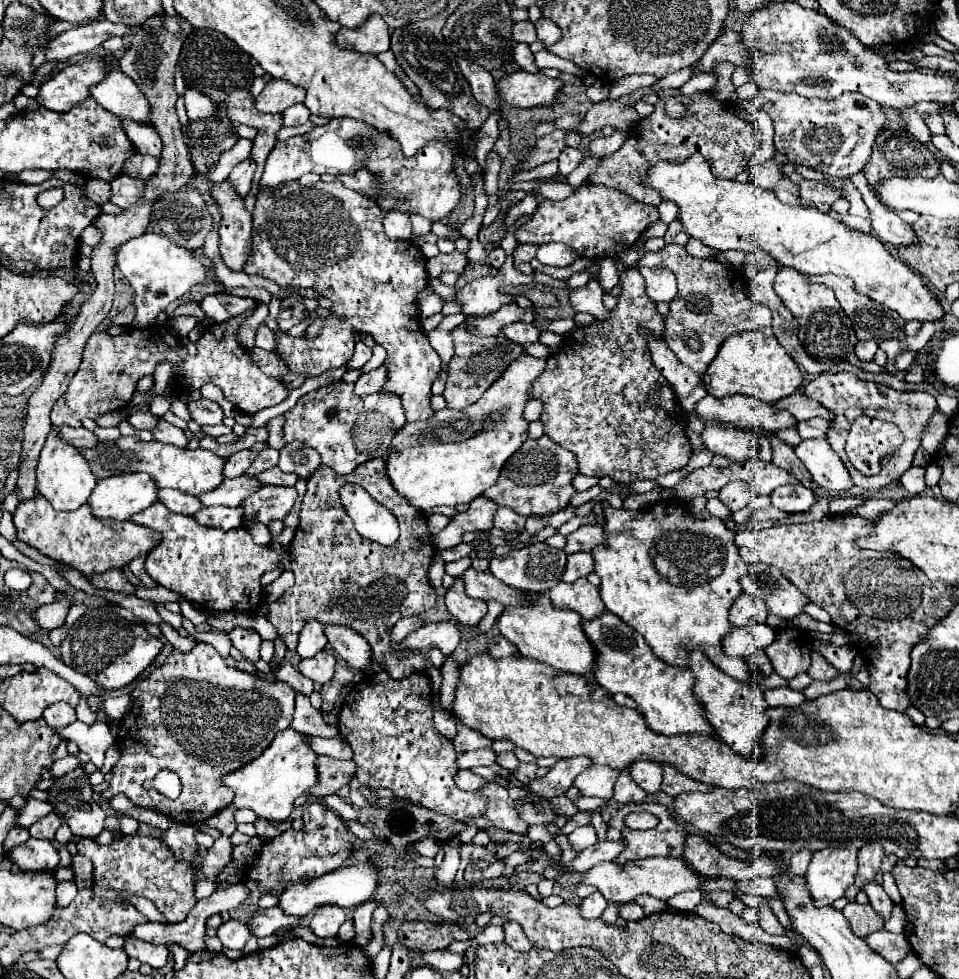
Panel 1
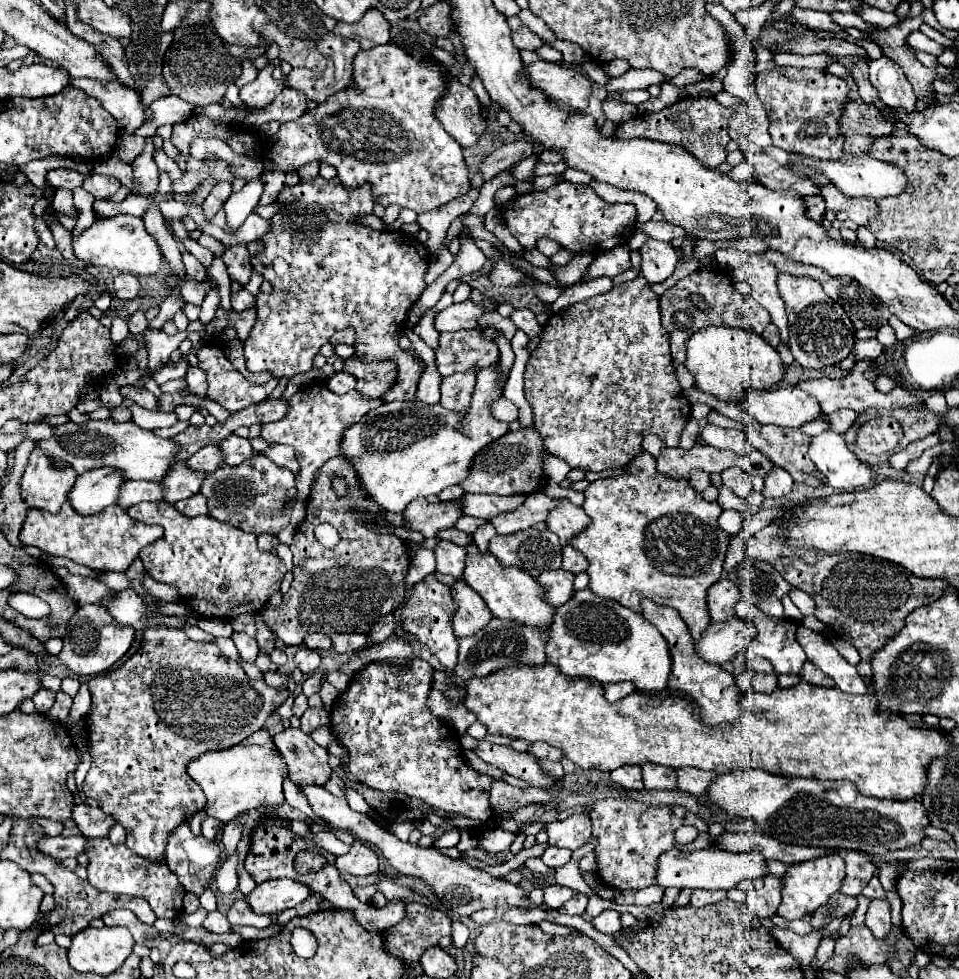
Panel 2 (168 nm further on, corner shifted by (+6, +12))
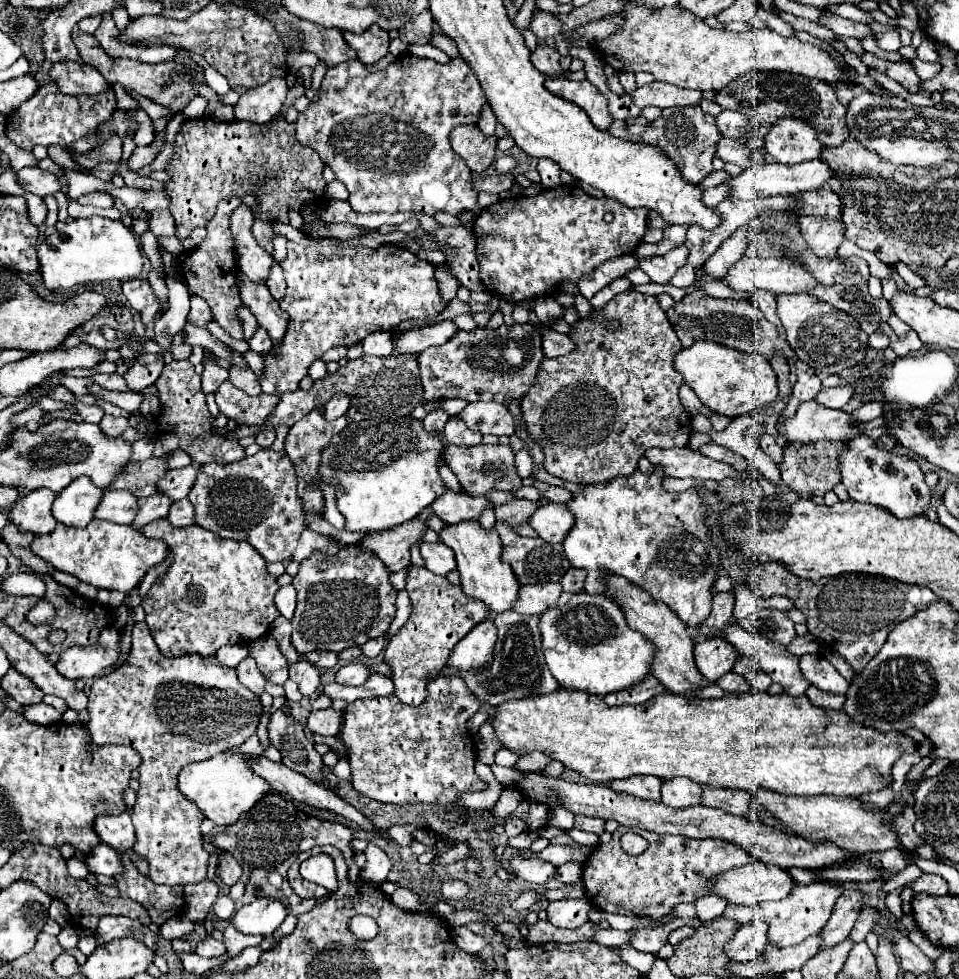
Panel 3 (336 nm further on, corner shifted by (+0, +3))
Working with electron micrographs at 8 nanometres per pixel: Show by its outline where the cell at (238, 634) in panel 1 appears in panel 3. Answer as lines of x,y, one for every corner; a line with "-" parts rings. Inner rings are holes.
248,656
244,662
240,662
238,668
236,668
236,674
238,674
238,682
242,682
242,686
246,686
248,690
252,690
256,696
260,696
264,692
266,680
258,672
254,658

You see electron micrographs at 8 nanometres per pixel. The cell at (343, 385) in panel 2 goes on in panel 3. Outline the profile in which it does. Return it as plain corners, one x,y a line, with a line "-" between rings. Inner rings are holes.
334,394
334,398
324,406
324,418
326,420
334,420
334,418
340,418
346,414
350,402
348,402
348,396
344,394

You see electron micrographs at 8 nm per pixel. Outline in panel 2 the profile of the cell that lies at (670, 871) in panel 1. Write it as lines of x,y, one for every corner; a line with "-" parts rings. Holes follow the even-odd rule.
670,849
668,853
660,855
658,871
656,871
656,885
662,889
668,887
692,887
692,889
732,889
742,879
758,879
768,875
766,873
766,859
758,851
748,853
728,853
720,849
702,849
702,851
690,851
682,853
680,849

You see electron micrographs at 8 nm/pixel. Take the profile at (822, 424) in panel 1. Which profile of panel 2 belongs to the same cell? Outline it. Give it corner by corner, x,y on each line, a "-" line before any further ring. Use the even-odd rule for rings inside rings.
840,409
840,411
830,413
830,415
820,413
820,417
828,423
828,427
830,427
832,431
836,431
836,433
844,433
844,431
854,423
856,413
854,413
854,411
848,411
848,409

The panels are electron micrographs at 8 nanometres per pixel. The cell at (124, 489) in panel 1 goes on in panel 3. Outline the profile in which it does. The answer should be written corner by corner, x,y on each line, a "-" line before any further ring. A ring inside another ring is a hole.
74,478
66,490
62,490
52,506
52,514
56,522
64,526
74,526
74,528
84,528
92,518
94,510
102,498
102,488
94,486
90,478

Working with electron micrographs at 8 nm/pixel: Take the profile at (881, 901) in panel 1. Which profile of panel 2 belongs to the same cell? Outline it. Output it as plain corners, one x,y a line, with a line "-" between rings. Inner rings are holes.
872,899
864,923
870,927
874,937
878,937
878,939
886,937
888,929
892,927
892,923
890,923
890,903
886,899

